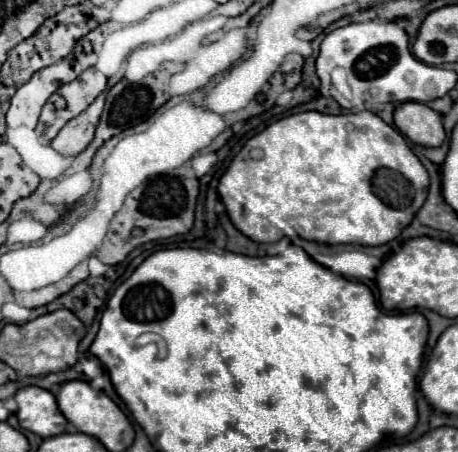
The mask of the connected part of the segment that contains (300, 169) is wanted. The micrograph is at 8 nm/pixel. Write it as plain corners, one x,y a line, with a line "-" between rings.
307,111
289,115
251,137
221,177
217,189
233,225
253,241
273,243
283,237
300,237
329,245
383,245
395,239
425,203
429,173
401,133
375,113
325,115

